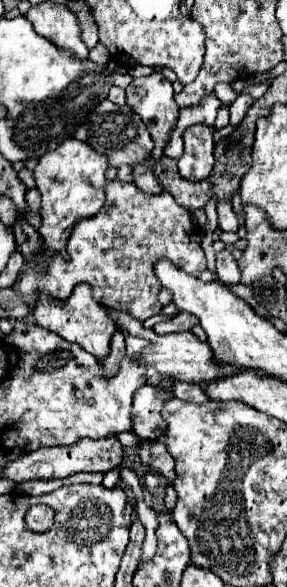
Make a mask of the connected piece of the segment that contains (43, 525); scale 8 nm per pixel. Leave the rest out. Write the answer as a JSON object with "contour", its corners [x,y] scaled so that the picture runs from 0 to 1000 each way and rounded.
{"contour":[[[115,860],[94,877],[87,877],[87,891],[108,905],[129,905],[129,908],[150,908],[164,905],[178,894],[185,894],[185,881],[192,874],[178,871],[178,864],[164,860]]]}

